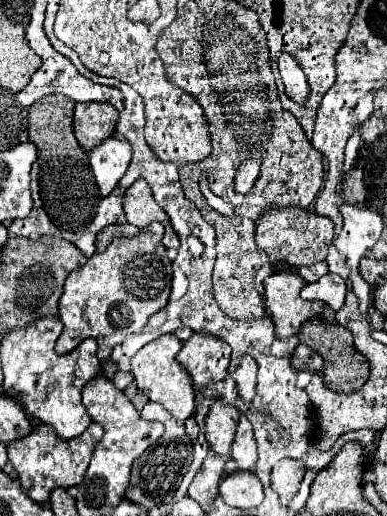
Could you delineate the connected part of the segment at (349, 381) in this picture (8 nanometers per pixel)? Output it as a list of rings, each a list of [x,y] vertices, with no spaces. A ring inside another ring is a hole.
[[[314,318],[308,324],[304,324],[304,328],[300,330],[298,336],[300,336],[300,342],[308,344],[316,352],[320,352],[320,356],[324,358],[324,382],[326,382],[326,386],[330,390],[340,392],[340,394],[356,392],[368,380],[368,374],[370,374],[368,360],[354,348],[352,332],[346,330],[344,326],[340,326],[340,324],[326,324],[326,322]]]

